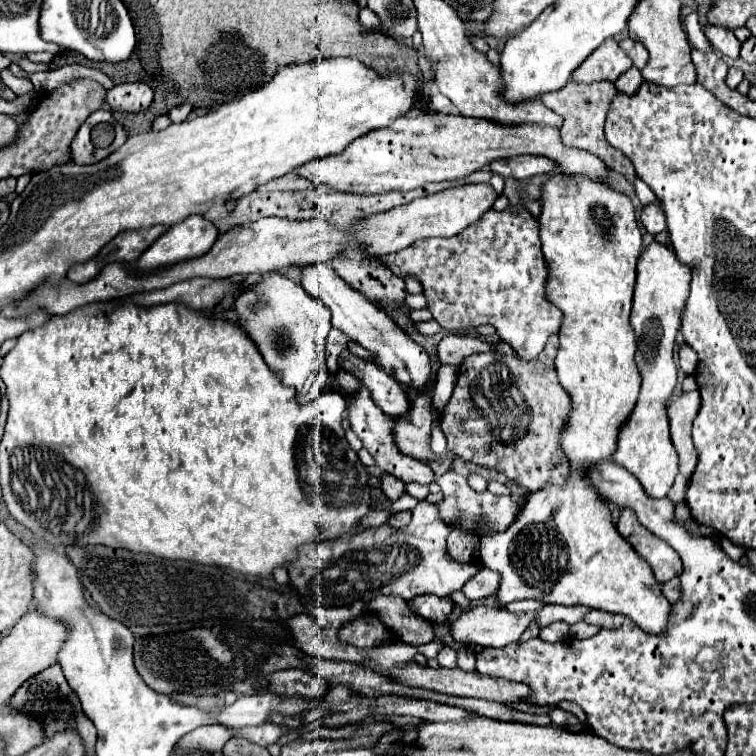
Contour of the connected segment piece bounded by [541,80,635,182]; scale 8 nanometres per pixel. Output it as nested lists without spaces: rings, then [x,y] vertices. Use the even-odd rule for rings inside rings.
[[[569,80],[563,88],[561,88],[561,94],[543,94],[541,96],[541,102],[551,108],[553,112],[561,114],[565,118],[563,126],[561,126],[561,140],[565,146],[573,146],[573,148],[581,148],[581,150],[587,150],[587,152],[593,152],[595,156],[599,156],[609,168],[625,174],[625,178],[629,182],[633,182],[635,178],[635,168],[631,164],[631,160],[617,148],[613,148],[605,134],[603,134],[603,124],[605,124],[605,116],[609,112],[609,106],[611,106],[611,100],[615,96],[617,88],[613,82],[609,80],[599,80],[599,82],[593,82],[593,84],[577,84],[575,80]]]

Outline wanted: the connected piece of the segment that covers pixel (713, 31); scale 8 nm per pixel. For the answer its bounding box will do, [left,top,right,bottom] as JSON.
[703,24,741,60]

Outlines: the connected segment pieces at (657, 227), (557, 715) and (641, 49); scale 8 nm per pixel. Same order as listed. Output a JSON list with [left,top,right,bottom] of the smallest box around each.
[[641,204,667,234],[549,708,579,726],[629,42,649,70]]

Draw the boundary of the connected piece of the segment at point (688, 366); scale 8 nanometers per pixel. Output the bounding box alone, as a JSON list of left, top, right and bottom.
[679,346,697,374]

